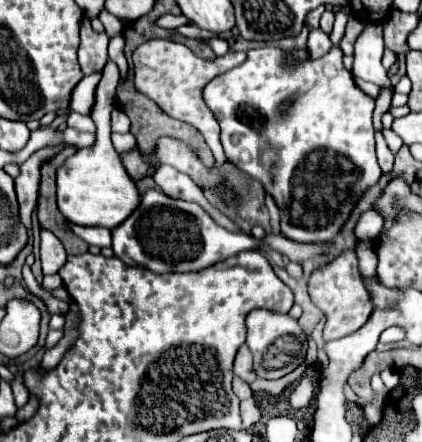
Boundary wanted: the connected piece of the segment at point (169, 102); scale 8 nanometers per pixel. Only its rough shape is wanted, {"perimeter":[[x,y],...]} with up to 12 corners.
{"perimeter":[[148,40],[134,50],[136,90],[198,128],[226,156],[202,90],[246,60],[210,62],[184,44]]}

